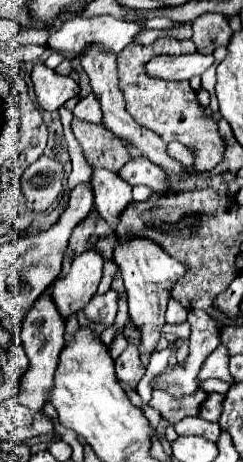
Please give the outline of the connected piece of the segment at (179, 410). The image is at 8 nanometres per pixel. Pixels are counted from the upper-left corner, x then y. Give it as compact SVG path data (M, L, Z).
M199 389L195 391L195 395L187 395L187 399L171 399L171 395L163 395L163 391L153 391L149 405L159 409L161 417L165 417L169 423L175 423L183 417L199 415L199 407L203 405L203 399L207 399L207 395L207 391Z

